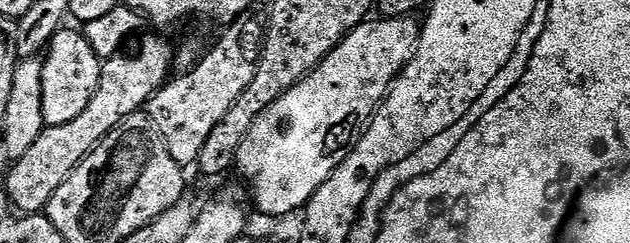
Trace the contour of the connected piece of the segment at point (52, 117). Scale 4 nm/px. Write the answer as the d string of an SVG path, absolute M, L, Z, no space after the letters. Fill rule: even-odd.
M62 29L53 34L43 55L43 121L46 128L66 127L83 113L99 85L102 62L80 30Z

